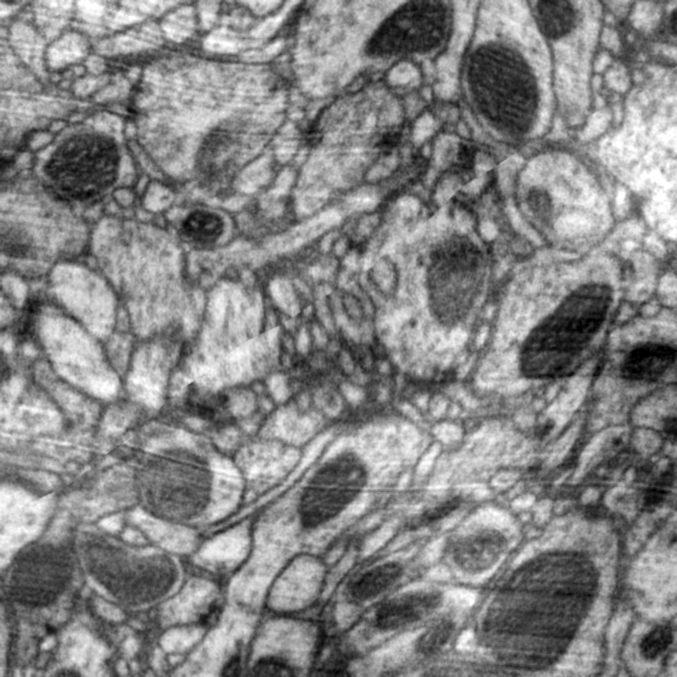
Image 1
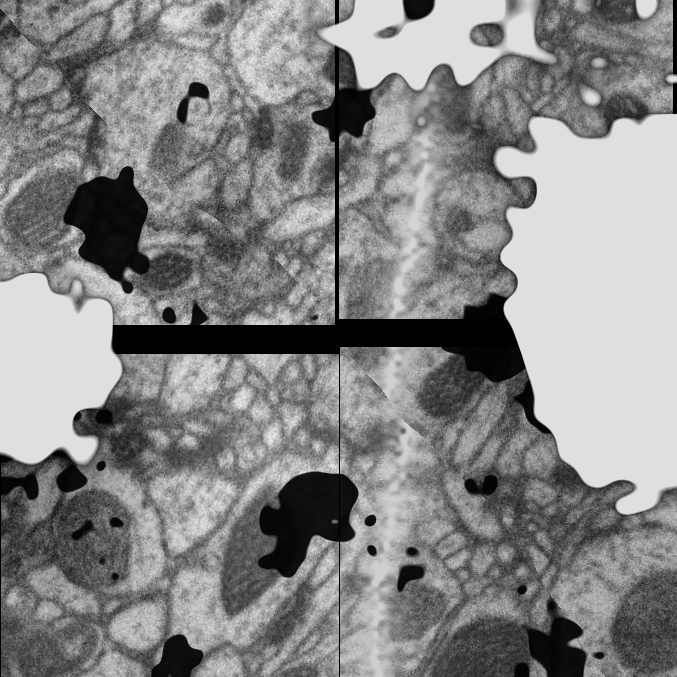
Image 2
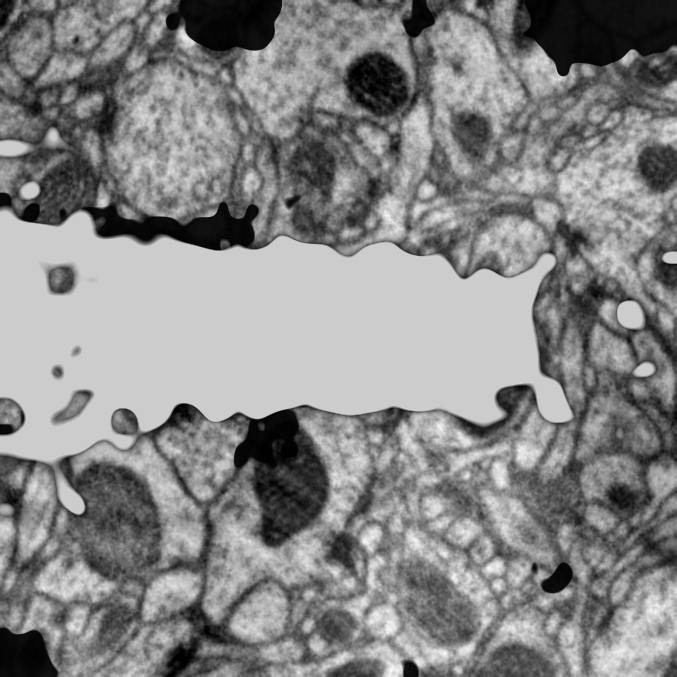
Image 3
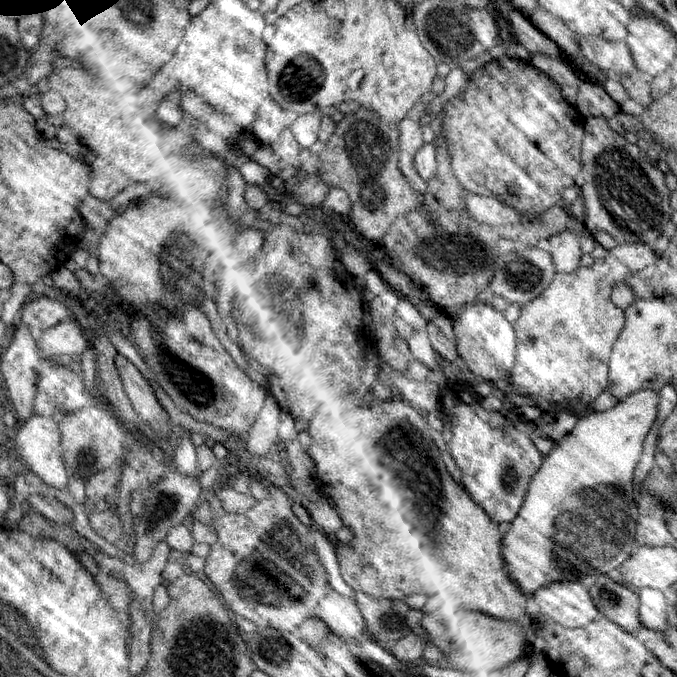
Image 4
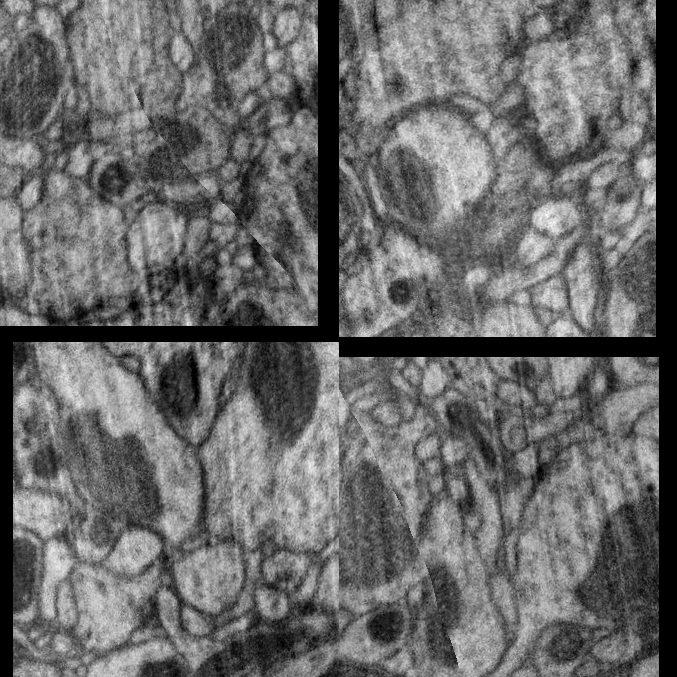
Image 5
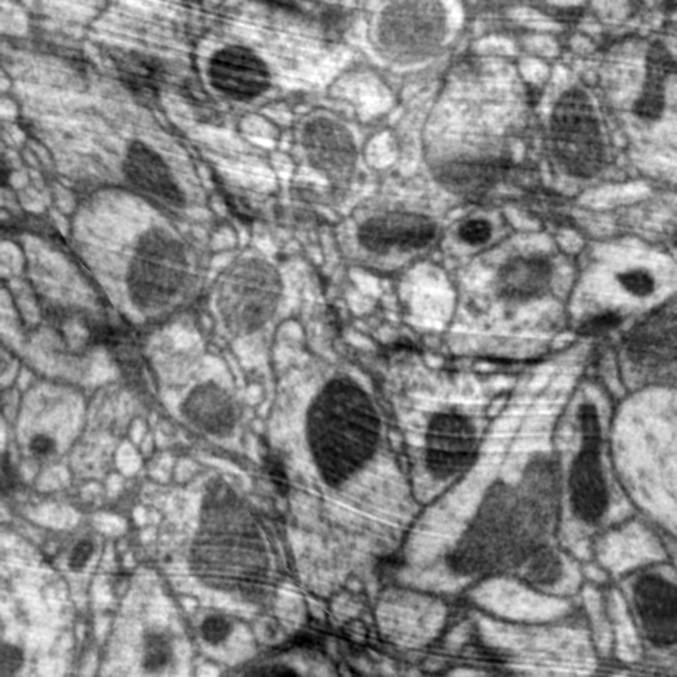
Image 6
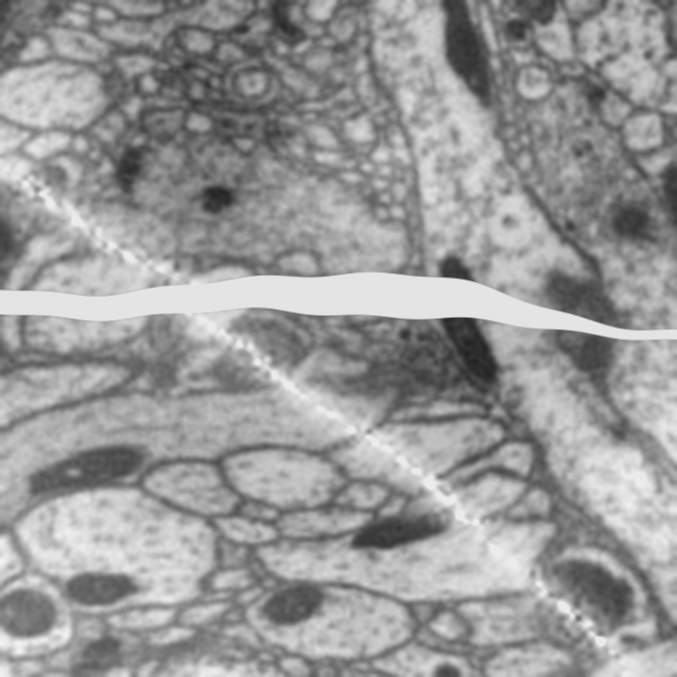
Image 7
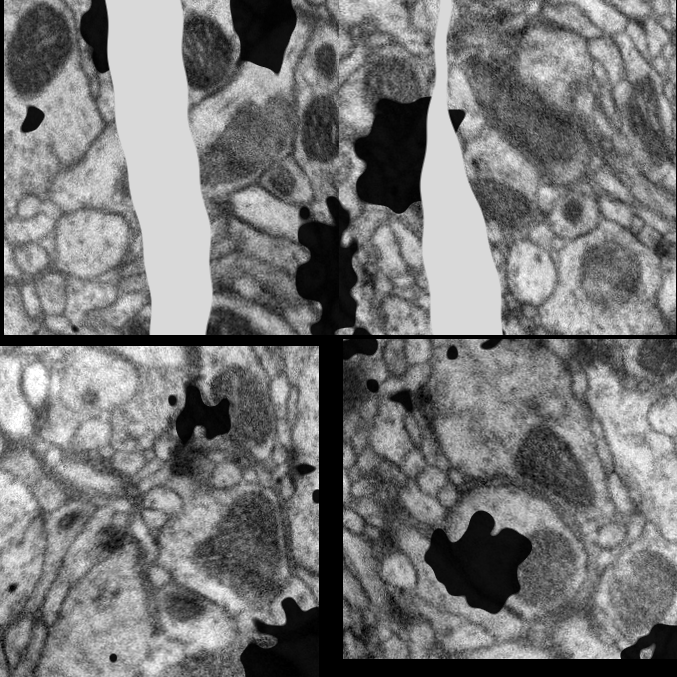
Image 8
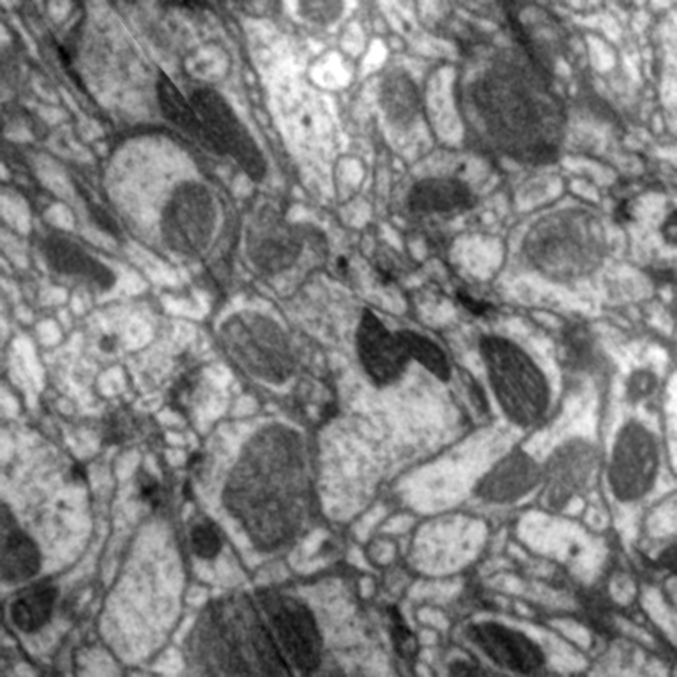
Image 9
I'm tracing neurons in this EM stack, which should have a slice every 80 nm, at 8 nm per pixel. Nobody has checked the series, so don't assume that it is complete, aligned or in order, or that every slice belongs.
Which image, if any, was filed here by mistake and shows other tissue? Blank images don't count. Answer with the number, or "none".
7

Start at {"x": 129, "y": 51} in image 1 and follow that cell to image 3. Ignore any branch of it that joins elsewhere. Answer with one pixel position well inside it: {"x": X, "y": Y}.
{"x": 116, "y": 45}

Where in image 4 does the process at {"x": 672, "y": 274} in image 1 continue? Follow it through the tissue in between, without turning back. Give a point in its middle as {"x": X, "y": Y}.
{"x": 65, "y": 339}

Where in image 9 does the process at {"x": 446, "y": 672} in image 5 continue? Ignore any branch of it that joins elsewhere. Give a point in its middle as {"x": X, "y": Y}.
{"x": 141, "y": 609}

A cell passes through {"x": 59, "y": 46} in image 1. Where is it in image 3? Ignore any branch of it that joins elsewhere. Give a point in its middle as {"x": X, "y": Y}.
{"x": 62, "y": 68}

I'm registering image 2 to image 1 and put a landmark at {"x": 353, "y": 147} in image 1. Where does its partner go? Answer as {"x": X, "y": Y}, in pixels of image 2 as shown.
{"x": 303, "y": 161}

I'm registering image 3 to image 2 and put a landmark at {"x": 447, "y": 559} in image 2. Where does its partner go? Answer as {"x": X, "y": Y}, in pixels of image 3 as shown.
{"x": 481, "y": 571}

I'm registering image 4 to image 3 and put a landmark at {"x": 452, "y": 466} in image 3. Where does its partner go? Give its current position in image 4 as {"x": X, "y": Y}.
{"x": 227, "y": 443}

